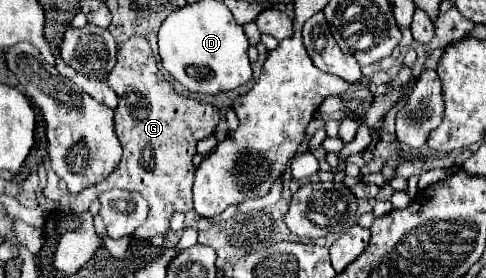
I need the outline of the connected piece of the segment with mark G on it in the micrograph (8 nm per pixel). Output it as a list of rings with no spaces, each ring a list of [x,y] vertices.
[[[134,36],[118,50],[118,62],[112,68],[106,84],[118,94],[118,108],[114,110],[116,134],[122,142],[124,154],[114,172],[104,180],[88,186],[78,194],[66,192],[60,198],[60,210],[80,216],[94,198],[106,190],[128,190],[140,194],[148,202],[146,222],[134,230],[134,238],[148,240],[156,234],[168,232],[168,220],[174,212],[192,210],[192,182],[196,144],[214,134],[218,124],[218,110],[212,104],[186,98],[176,92],[172,82],[160,72],[148,40]]]

